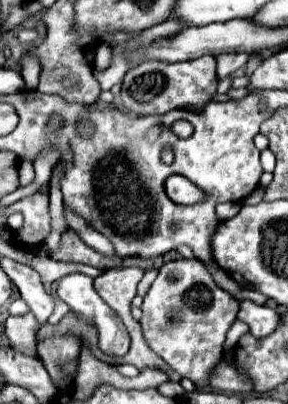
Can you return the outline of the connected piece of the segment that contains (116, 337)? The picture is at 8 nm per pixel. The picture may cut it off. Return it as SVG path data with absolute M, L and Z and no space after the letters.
M71 273L67 277L63 277L59 281L59 289L57 289L57 295L69 305L69 309L83 321L83 323L89 323L93 327L97 327L97 335L99 335L99 349L105 351L107 355L125 355L129 351L129 345L131 345L131 339L125 331L125 325L121 323L121 319L110 307L107 307L105 301L99 299L97 291L93 289L93 279L87 277L87 275L81 275L81 273Z

